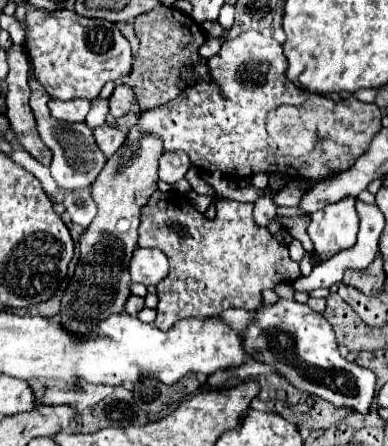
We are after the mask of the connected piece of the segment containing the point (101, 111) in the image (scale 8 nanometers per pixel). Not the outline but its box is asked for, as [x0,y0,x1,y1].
[86,97,108,129]

